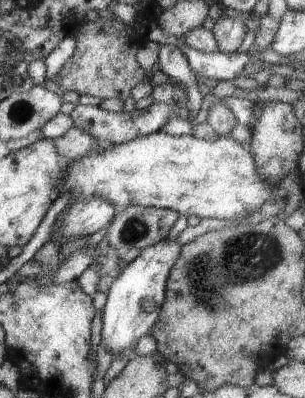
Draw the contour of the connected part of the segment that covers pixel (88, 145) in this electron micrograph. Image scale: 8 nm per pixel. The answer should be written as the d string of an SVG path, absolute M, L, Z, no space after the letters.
M75 126L66 131L62 137L52 140L52 143L54 143L56 151L71 162L81 159L84 155L90 155L96 151L96 145L101 145L98 139Z

